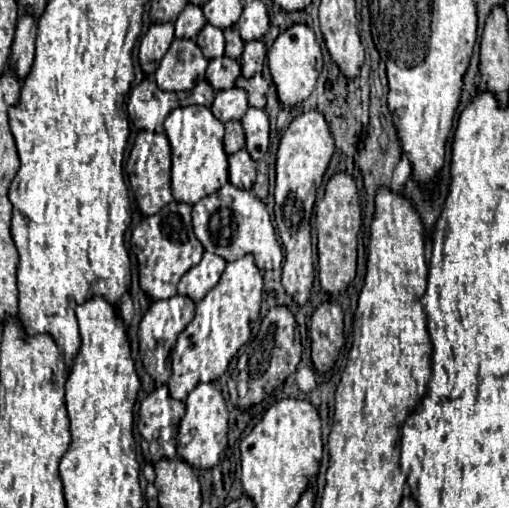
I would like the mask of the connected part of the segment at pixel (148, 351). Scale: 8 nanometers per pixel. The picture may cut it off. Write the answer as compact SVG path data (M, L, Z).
M174 295L170 299L164 301L154 301L148 309L148 313L142 317L140 321L140 329L138 329L138 341L140 341L140 359L142 365L146 369L146 373L158 383L164 385L170 375L172 375L172 359L170 353L176 345L178 335L186 329L186 325L194 319L194 303L188 297L182 295Z

